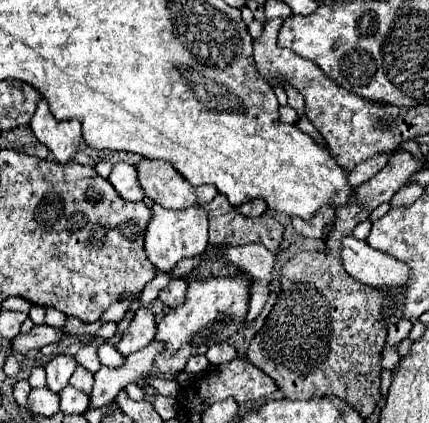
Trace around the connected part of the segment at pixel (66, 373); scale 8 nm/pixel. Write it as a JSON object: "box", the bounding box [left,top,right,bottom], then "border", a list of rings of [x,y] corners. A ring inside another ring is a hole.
{"box":[44,355,78,393],"border":[[[56,355],[52,361],[48,361],[44,367],[48,373],[48,389],[60,393],[68,385],[72,373],[76,371],[76,365],[78,363],[74,361],[74,357],[68,355]]]}

